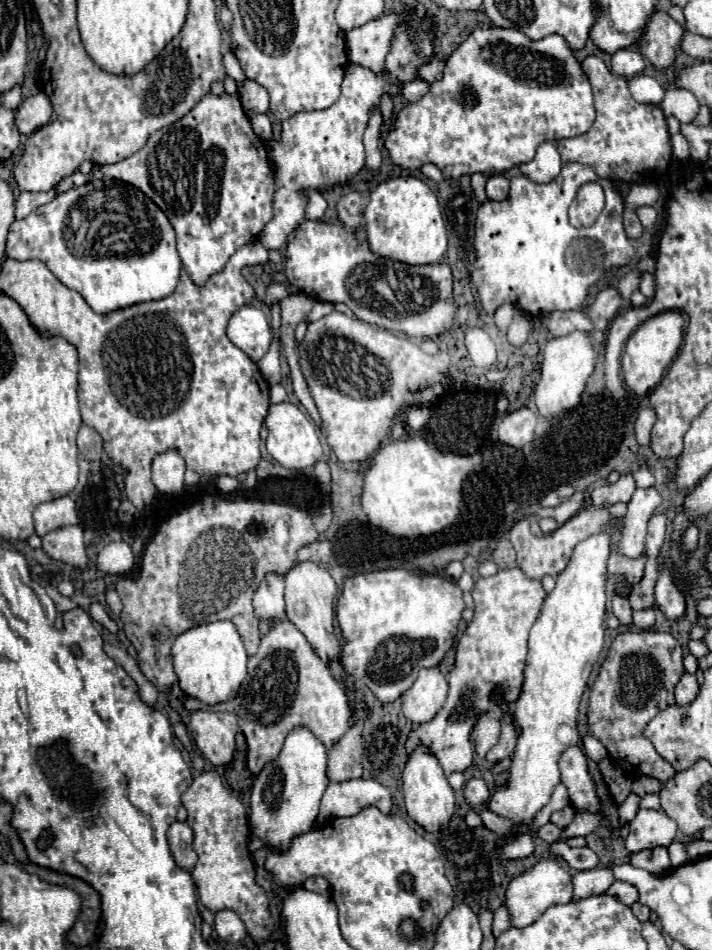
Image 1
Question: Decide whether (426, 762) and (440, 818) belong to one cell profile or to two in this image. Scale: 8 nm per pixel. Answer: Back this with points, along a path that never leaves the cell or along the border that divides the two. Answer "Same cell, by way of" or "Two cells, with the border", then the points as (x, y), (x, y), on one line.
Same cell, by way of (441, 802)

